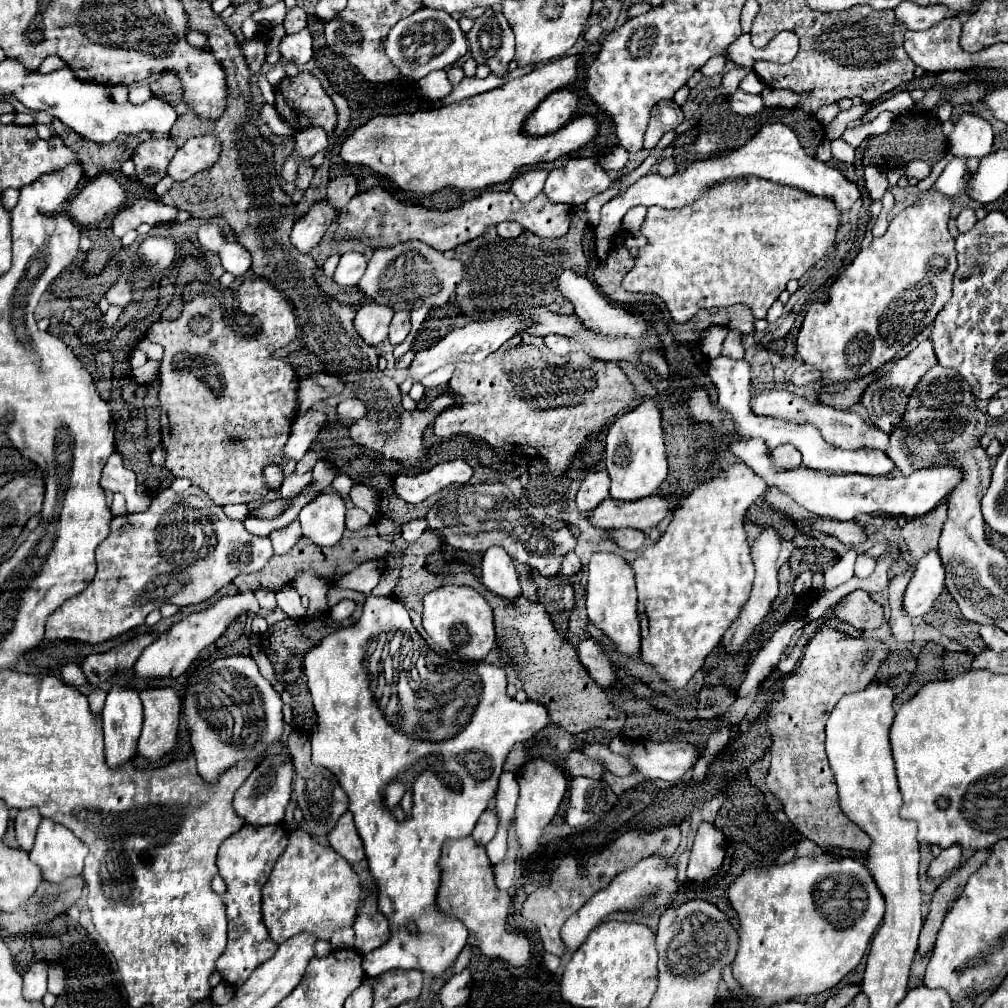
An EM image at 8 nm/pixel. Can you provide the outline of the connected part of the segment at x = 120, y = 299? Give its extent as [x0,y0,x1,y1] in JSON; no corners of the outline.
[106,277,132,307]

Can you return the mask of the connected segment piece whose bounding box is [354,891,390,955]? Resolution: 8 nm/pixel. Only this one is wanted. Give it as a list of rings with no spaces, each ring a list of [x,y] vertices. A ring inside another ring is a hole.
[[[376,891],[370,893],[370,897],[366,899],[360,915],[356,917],[354,933],[356,933],[354,949],[362,955],[380,947],[384,943],[384,939],[388,939],[390,929],[388,929],[386,917],[380,915],[378,909],[376,909]]]

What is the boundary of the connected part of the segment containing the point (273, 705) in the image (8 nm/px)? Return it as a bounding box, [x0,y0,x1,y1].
[184,655,284,783]

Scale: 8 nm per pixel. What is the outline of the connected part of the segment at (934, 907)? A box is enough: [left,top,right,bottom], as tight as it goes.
[918,849,990,955]

